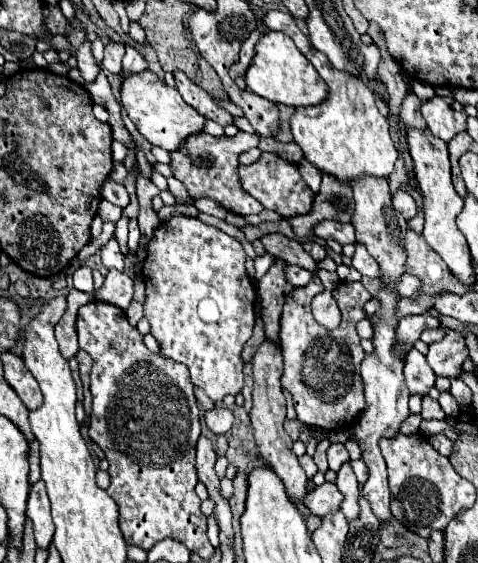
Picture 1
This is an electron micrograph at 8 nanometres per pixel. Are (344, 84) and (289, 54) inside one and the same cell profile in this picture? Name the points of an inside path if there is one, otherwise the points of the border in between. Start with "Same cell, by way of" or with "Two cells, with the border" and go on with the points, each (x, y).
Two cells, with the border (286, 35), (294, 41), (296, 47), (308, 58), (308, 61), (312, 63), (320, 77), (326, 82), (329, 89), (328, 98)

